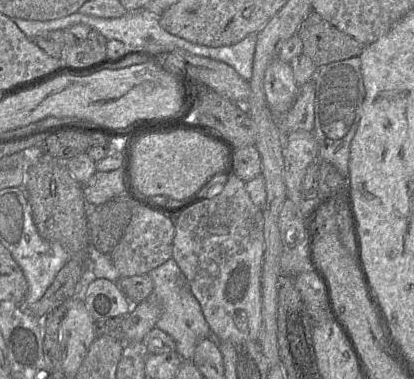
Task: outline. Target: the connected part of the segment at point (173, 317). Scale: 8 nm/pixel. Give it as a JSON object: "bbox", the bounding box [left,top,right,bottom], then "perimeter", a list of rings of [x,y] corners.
{"bbox":[147,257,213,360],"perimeter":[[[173,257],[147,274],[153,281],[152,293],[160,299],[163,306],[163,312],[155,327],[172,337],[176,344],[176,352],[182,360],[192,360],[198,342],[210,338],[213,334],[198,300],[191,293],[189,284]]]}

